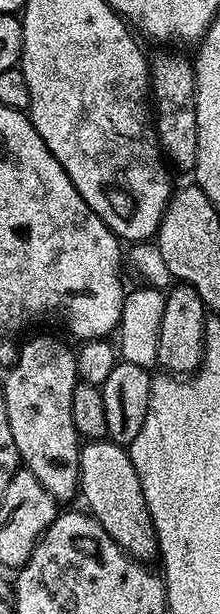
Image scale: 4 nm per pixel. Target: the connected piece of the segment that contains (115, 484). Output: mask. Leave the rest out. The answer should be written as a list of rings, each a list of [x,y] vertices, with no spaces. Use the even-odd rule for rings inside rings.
[[[110,439],[87,441],[79,451],[79,493],[87,500],[86,508],[107,534],[127,552],[127,556],[144,563],[156,560],[159,544],[155,538],[153,519],[149,515],[149,507],[145,503],[145,495],[141,491],[141,479],[137,479],[137,471],[131,462],[131,454],[122,445]]]

